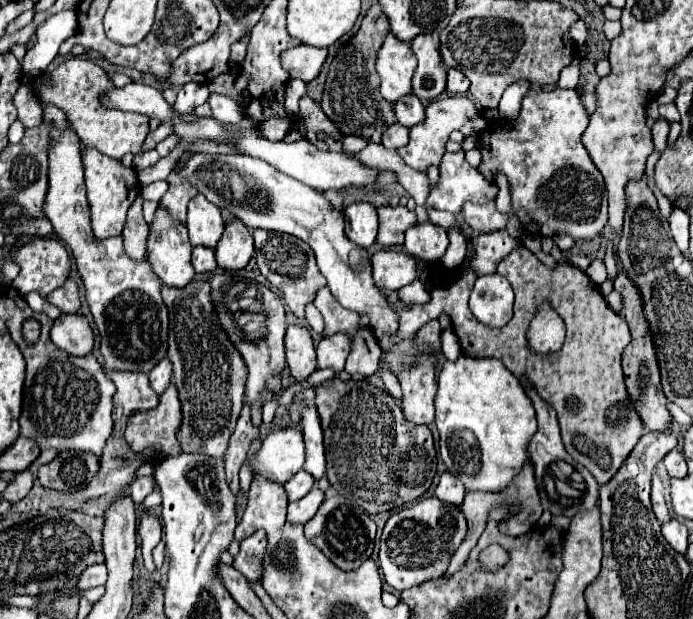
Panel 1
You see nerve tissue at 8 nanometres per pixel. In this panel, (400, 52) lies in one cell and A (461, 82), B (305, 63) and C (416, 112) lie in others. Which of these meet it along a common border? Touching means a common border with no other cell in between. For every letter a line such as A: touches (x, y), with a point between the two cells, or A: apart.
A: apart
B: apart
C: touches (402, 98)

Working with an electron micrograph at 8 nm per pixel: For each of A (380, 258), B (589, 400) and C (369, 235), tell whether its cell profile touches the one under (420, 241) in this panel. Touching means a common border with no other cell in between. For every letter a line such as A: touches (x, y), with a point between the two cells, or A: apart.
A: touches (411, 255)
B: touches (438, 225)
C: apart

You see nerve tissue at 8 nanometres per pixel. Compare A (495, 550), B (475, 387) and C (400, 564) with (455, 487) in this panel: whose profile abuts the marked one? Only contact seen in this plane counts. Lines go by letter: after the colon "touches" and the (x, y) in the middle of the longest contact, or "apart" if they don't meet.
A: apart
B: touches (458, 479)
C: touches (446, 501)

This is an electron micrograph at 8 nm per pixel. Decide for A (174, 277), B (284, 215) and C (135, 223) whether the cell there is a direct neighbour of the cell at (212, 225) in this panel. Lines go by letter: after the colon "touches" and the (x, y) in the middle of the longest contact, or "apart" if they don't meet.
A: touches (188, 236)
B: touches (210, 201)
C: apart

